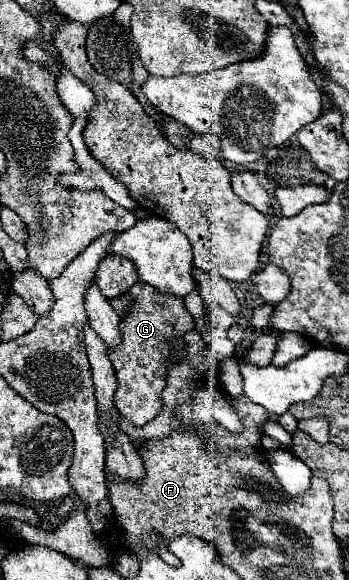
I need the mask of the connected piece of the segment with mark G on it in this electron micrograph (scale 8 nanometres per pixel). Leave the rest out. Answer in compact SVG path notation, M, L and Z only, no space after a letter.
M137 281L129 295L133 295L133 307L127 317L119 323L123 343L109 351L109 359L117 371L119 387L115 391L115 407L129 419L135 427L143 427L161 411L161 391L165 389L165 373L169 367L167 355L171 355L169 339L175 335L185 335L195 327L191 313L177 295L167 295L149 283Z

